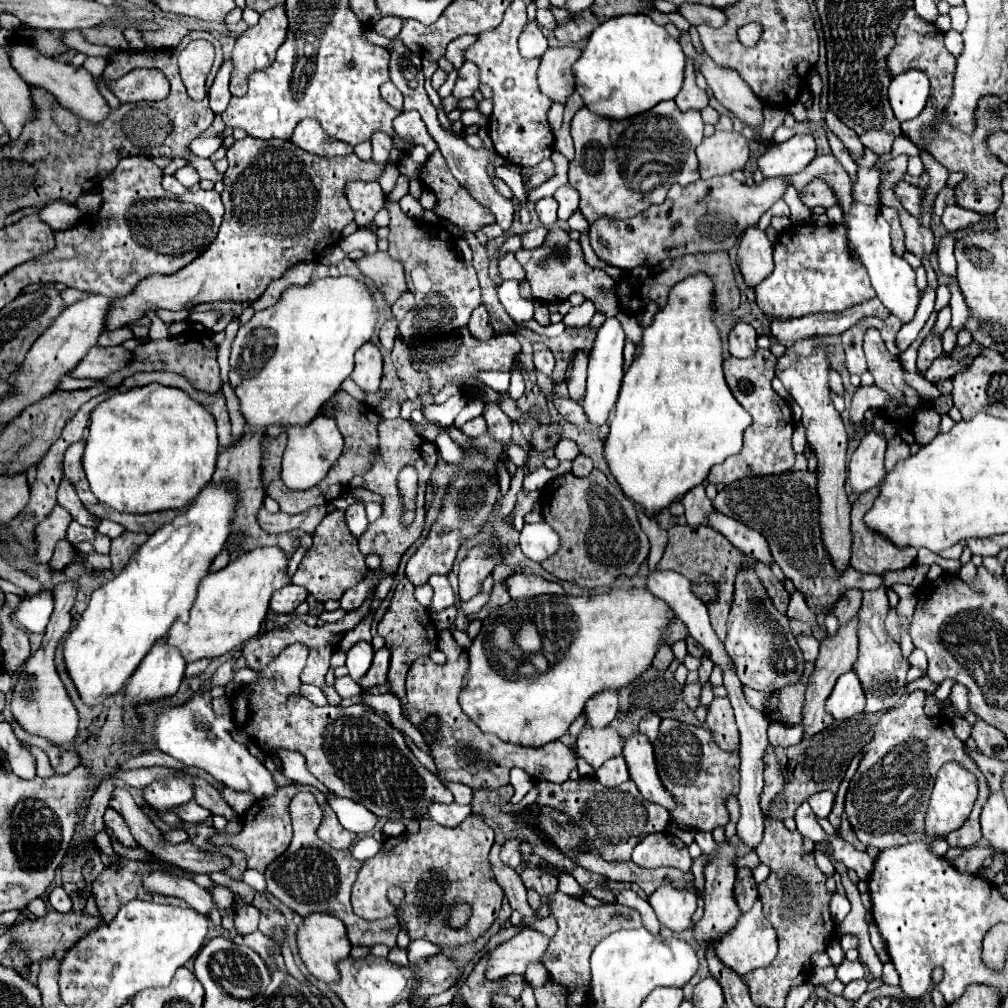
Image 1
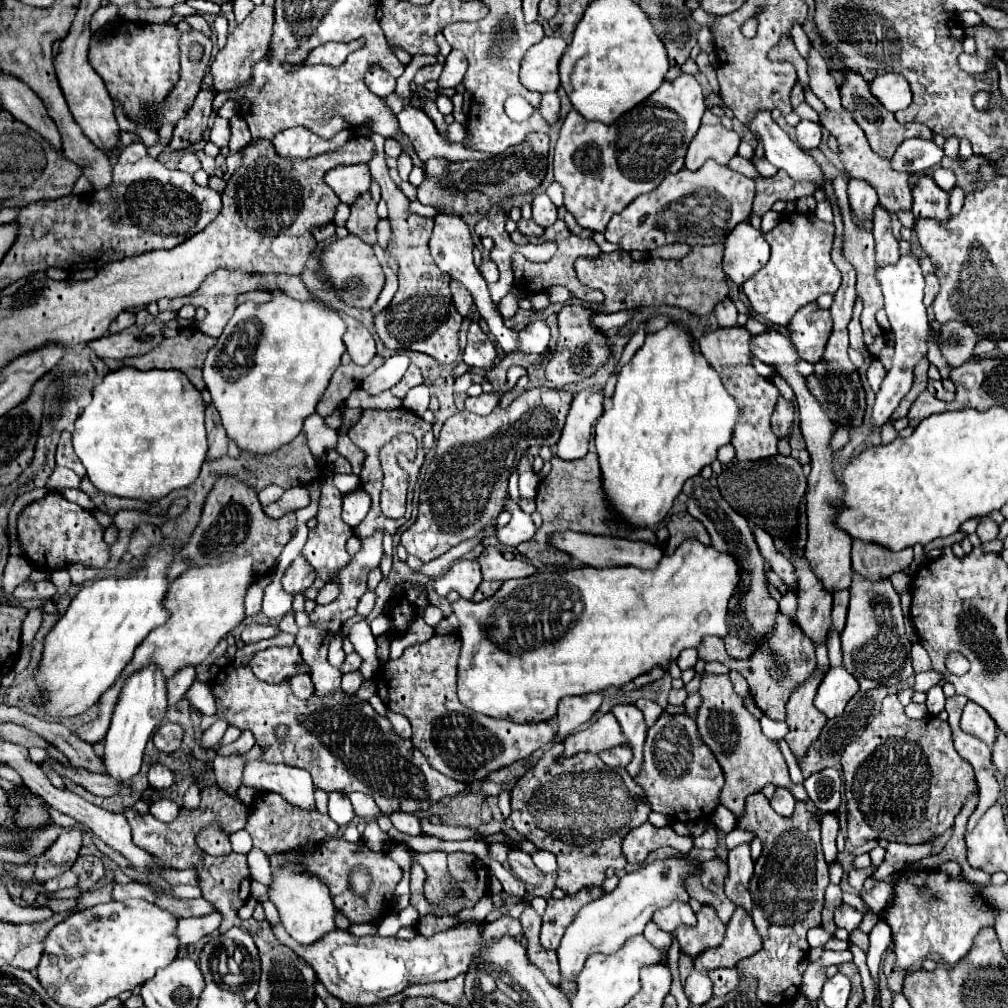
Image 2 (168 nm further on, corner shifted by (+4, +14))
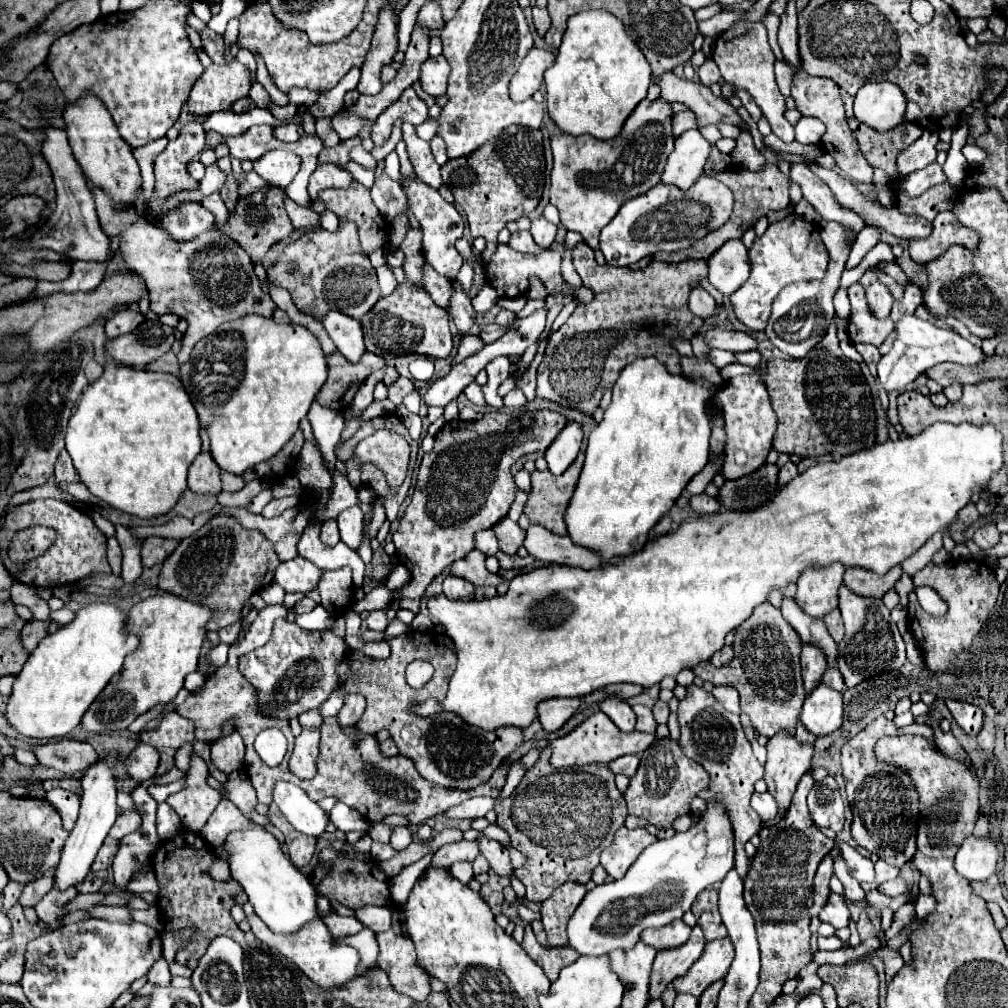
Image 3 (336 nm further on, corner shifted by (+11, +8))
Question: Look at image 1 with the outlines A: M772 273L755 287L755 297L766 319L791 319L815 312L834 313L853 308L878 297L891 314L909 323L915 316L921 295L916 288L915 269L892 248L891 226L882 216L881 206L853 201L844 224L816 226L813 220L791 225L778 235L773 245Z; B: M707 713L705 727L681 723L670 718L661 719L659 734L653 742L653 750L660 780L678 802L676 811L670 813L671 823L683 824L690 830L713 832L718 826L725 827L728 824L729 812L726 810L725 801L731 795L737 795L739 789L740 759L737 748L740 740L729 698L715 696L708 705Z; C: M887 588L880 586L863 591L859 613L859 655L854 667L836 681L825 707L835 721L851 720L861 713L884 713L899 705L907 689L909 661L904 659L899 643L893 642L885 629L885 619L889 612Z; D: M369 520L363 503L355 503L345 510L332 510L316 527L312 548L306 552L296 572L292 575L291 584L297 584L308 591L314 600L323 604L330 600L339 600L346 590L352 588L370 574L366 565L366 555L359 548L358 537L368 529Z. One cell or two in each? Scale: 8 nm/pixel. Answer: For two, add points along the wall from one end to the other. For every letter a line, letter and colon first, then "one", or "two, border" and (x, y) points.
A: two, border (844, 223), (851, 253), (863, 266), (876, 296)
B: two, border (705, 727), (723, 749), (736, 750)
C: two, border (853, 668), (865, 695), (863, 712)
D: two, border (345, 511), (346, 525), (357, 537)

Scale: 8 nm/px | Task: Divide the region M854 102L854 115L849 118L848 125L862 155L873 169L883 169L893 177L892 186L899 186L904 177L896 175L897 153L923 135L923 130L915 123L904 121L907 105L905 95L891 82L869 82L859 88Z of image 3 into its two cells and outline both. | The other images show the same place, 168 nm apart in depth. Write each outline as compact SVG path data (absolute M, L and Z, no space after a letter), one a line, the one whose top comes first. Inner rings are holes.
M891 82L864 84L854 102L854 116L874 131L888 131L905 122L905 95Z
M854 115L849 118L848 125L865 160L873 169L880 168L891 175L892 186L899 186L904 177L896 175L897 153L921 138L923 130L915 123L904 122L888 131L874 131Z

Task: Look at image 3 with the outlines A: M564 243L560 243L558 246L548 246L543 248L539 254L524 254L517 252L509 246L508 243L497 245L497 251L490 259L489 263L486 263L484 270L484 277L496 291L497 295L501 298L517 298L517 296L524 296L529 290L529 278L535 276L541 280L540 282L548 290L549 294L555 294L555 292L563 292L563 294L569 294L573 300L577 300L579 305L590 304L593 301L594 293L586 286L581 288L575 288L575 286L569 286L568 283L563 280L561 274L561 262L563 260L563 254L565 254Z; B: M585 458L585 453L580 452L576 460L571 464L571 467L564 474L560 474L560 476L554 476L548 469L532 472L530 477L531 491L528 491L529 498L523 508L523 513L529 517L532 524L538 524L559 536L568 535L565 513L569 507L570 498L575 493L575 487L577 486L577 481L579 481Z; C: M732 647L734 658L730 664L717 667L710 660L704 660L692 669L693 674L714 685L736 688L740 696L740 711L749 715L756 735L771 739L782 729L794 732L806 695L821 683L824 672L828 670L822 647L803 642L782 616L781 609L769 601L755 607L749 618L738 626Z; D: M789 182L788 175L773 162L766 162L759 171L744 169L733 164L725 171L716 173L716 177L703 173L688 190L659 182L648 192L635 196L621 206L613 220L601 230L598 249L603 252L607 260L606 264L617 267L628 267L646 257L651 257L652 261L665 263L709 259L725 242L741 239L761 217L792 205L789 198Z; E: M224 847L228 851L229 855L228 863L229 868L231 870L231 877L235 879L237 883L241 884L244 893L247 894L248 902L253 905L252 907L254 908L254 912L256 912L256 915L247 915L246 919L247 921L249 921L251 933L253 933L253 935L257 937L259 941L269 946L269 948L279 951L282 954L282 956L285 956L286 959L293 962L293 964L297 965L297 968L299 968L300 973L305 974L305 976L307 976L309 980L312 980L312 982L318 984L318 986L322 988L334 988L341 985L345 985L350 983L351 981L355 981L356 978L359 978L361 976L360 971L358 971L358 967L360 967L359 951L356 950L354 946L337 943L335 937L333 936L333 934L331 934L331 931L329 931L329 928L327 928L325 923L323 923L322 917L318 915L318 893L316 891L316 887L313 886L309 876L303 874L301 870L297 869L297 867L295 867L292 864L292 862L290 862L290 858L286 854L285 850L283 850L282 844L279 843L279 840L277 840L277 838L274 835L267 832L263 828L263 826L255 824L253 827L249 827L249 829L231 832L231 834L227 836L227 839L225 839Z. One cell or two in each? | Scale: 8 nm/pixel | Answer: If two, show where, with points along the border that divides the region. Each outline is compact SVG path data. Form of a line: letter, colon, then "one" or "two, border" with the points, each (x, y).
A: one
B: one
C: two, border (802, 641), (800, 643), (799, 665), (803, 687), (808, 692)
D: two, border (716, 177), (733, 194), (732, 211), (726, 221), (682, 250), (662, 250), (651, 257)
E: two, border (256, 914), (274, 932), (287, 934), (301, 929), (307, 923), (319, 917)

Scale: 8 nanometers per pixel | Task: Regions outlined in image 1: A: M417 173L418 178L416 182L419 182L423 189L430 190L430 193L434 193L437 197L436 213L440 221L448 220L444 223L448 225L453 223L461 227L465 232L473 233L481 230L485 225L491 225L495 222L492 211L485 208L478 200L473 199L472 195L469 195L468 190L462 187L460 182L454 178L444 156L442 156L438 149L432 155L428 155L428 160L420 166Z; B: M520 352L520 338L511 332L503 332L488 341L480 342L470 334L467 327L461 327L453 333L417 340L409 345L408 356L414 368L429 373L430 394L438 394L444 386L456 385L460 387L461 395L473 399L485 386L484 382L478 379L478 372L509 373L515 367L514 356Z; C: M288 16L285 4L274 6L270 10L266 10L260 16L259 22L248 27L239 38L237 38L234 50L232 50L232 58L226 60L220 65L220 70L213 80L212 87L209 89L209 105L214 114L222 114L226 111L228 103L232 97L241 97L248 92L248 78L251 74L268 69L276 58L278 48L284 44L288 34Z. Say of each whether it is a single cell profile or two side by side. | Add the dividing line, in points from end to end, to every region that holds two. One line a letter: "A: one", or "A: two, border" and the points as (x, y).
A: one
B: one
C: two, border (231, 58), (232, 68), (228, 89), (233, 96)

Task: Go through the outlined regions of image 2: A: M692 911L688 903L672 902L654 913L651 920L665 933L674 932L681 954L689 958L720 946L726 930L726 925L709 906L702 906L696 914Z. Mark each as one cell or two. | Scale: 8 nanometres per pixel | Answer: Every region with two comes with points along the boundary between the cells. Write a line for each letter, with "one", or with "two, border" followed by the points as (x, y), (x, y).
A: two, border (695, 914), (696, 922), (694, 926), (681, 925), (675, 932)

